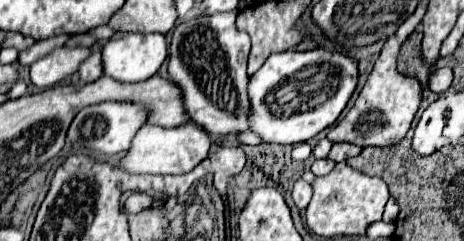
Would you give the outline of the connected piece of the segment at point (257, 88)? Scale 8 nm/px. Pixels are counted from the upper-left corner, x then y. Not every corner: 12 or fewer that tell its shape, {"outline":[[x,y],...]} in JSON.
{"outline":[[283,51],[249,77],[251,131],[293,145],[357,87],[337,51]]}

